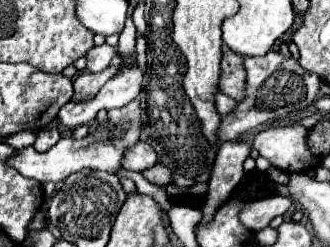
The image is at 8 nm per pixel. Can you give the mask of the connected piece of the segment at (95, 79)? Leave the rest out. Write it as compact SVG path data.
M117 56L117 60L113 60L113 68L107 68L105 72L99 72L99 74L91 74L91 72L81 72L75 80L73 80L73 88L75 88L75 94L73 94L73 100L81 102L81 100L91 100L101 88L103 84L117 74L117 68L119 68L121 60Z

